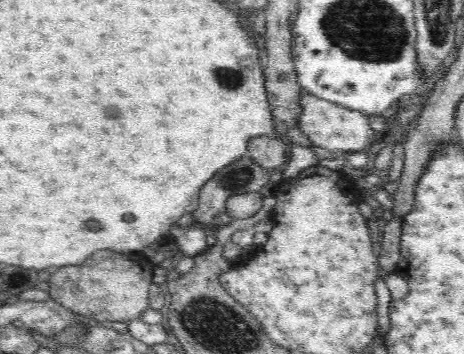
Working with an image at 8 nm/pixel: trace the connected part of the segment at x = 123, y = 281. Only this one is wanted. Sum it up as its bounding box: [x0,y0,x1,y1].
[48,251,153,323]

